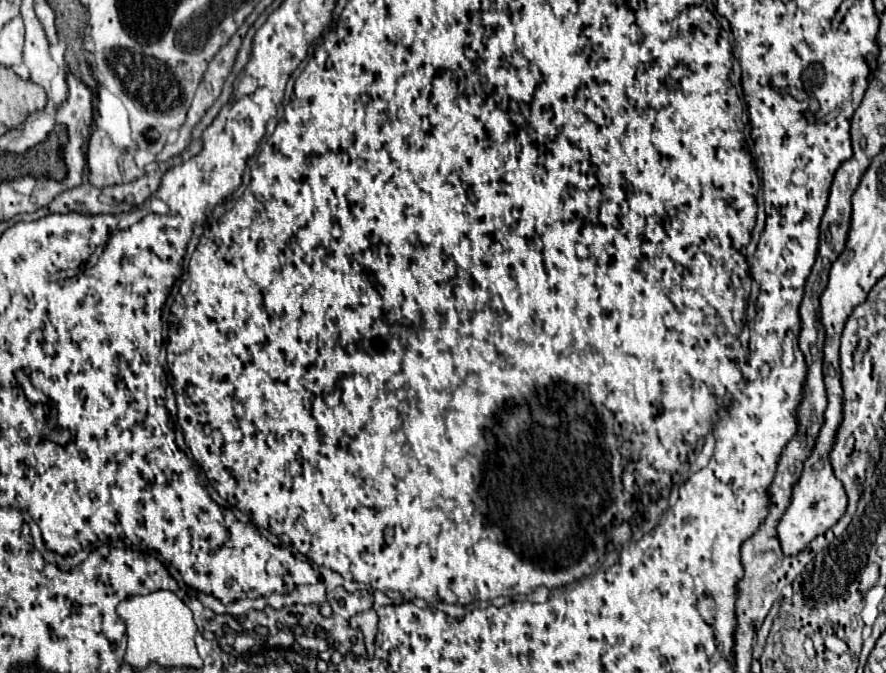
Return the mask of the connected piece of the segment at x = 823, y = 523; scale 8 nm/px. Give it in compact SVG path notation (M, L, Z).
M827 397L827 401L829 401L829 405L825 409L825 421L819 431L817 443L815 443L811 455L803 463L801 477L793 485L791 501L777 525L781 549L783 549L783 555L787 555L787 557L801 553L817 535L821 535L829 527L833 527L841 519L841 515L845 513L845 507L847 507L847 495L843 491L841 481L837 481L837 477L833 475L833 469L831 469L829 457L827 457L833 433L837 431L837 425L841 423L841 403L831 403L831 397Z

